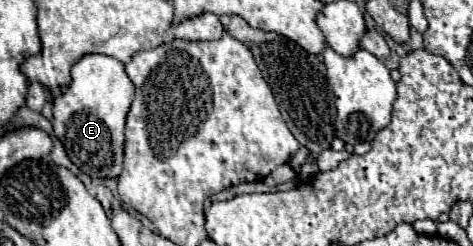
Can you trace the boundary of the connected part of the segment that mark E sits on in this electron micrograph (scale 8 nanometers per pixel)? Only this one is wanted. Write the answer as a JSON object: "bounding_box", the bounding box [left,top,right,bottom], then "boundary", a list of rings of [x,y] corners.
{"bounding_box":[53,55,135,179],"boundary":[[[83,55],[71,67],[71,85],[53,101],[53,129],[71,161],[89,177],[115,179],[123,169],[123,129],[135,87],[123,63],[109,55]]]}

